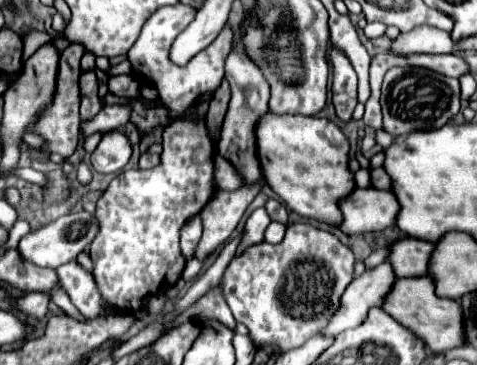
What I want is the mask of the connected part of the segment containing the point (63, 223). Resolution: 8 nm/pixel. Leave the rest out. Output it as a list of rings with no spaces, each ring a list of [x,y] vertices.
[[[85,210],[71,212],[67,216],[57,218],[55,222],[49,222],[45,226],[41,226],[39,230],[33,230],[27,236],[23,236],[17,250],[27,262],[33,262],[39,268],[59,268],[59,266],[75,260],[77,254],[83,252],[93,242],[95,234],[97,234],[97,228],[99,226],[97,226],[95,216],[87,214]]]

